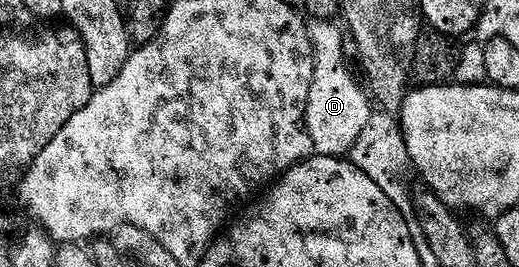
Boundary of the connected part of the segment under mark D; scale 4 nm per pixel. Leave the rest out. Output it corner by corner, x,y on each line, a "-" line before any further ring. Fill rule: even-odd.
317,18
309,24
310,40
314,43
314,80
306,106
306,131
312,137
312,145
317,154
346,157
360,141
364,129
368,129
372,99
367,92
367,96
362,92
361,85
346,68
346,51
342,48
344,31
336,24
329,19

